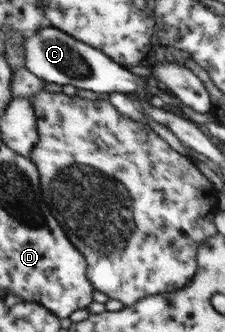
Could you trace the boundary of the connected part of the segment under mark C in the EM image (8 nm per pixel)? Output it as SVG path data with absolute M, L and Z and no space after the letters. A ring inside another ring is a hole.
M53 26L41 28L34 36L28 37L24 43L24 65L29 71L46 83L57 85L73 85L79 89L95 91L95 93L125 93L136 95L148 84L147 78L129 72L126 67L115 63L102 51L80 42Z

